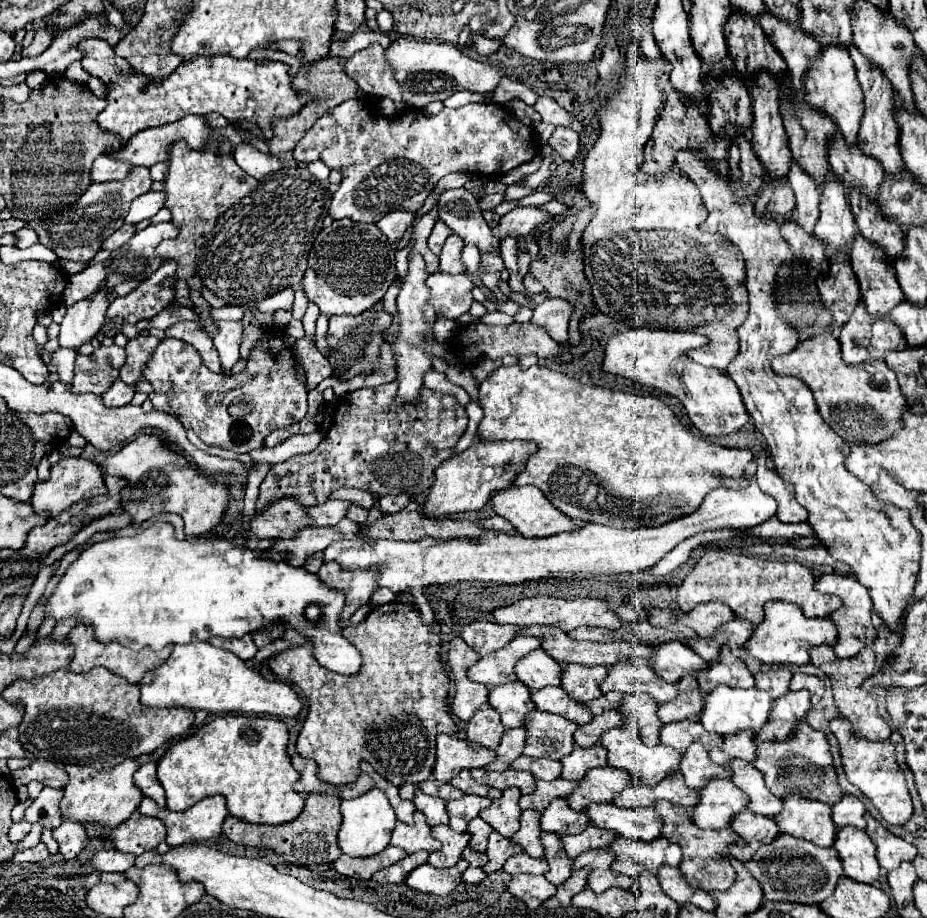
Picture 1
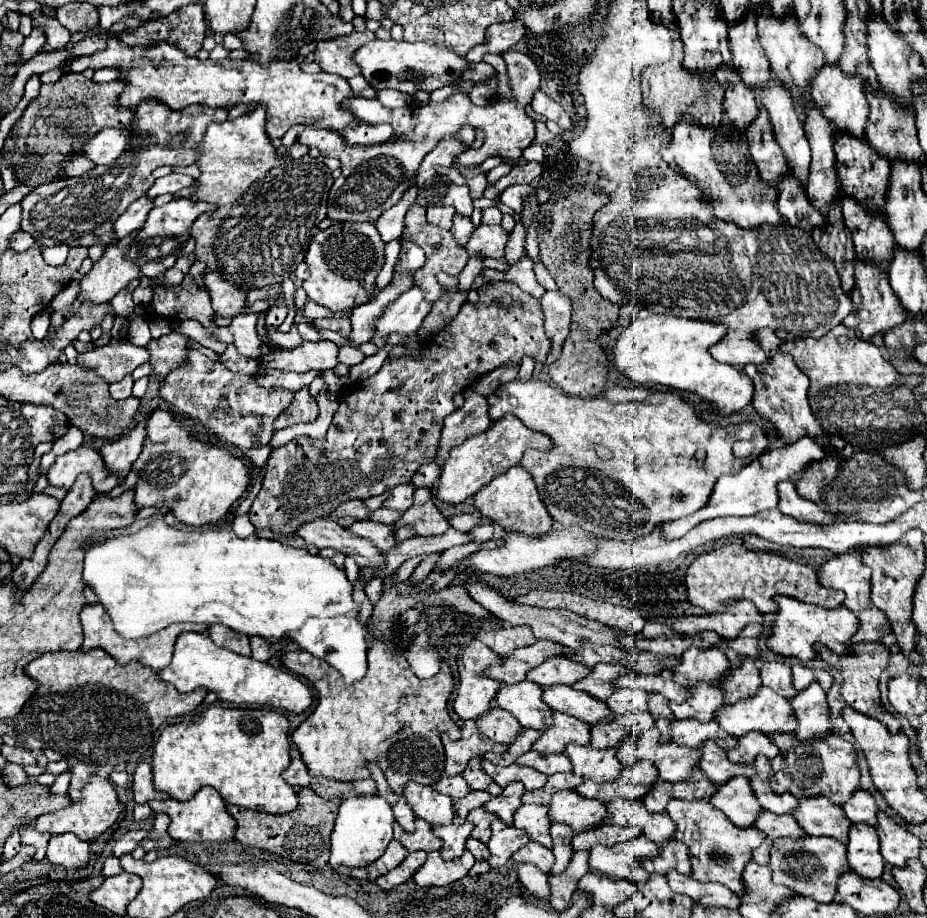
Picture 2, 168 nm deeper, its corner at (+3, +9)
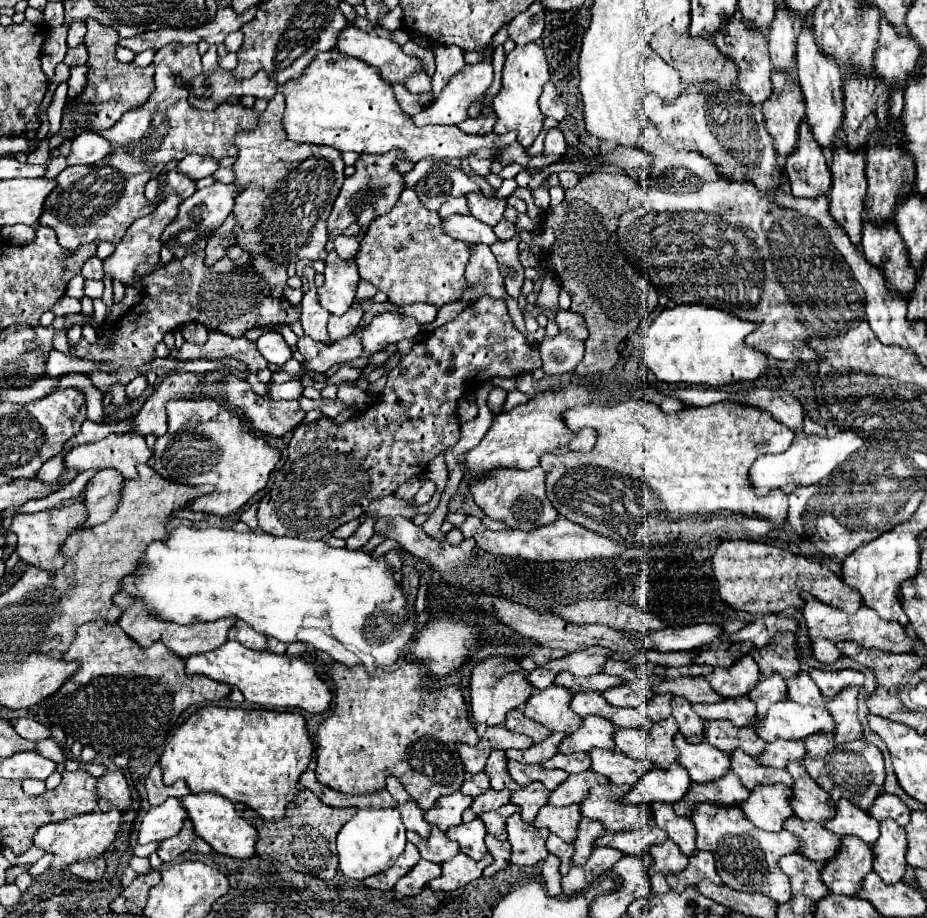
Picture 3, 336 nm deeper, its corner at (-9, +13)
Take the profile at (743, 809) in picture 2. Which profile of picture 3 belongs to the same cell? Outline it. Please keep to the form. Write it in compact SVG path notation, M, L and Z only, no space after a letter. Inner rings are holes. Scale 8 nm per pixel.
M760 785L758 789L754 789L754 793L750 793L750 797L740 805L746 813L746 817L762 831L782 831L784 829L784 821L794 817L794 809L790 807L790 799L792 799L792 791L786 785Z

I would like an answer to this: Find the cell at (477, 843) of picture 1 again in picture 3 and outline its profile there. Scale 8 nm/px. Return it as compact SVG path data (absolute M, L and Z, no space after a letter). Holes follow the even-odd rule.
M504 805L502 809L496 809L496 811L488 811L488 813L482 813L482 821L486 825L486 831L498 839L508 839L506 835L506 819L512 815L512 813L520 813L518 805Z

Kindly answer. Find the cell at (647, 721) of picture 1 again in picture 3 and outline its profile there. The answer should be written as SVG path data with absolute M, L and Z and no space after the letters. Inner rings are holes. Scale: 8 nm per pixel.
M672 697L672 715L686 741L690 743L704 741L704 719L700 719L694 713L690 701L686 701L684 697Z

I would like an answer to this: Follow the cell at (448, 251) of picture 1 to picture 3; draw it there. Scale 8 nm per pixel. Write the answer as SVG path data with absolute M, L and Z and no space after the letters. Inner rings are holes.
M480 191L478 193L468 193L468 205L470 205L470 213L480 219L482 223L494 227L502 215L504 215L504 209L506 209L506 199L500 199L500 197L486 197L482 195Z

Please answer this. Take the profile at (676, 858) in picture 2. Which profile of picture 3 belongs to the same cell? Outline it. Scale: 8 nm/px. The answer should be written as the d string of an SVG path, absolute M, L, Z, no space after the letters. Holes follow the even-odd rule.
M700 851L700 853L696 853L694 857L690 857L688 867L686 867L682 873L674 875L670 889L676 891L676 893L682 893L682 891L688 889L688 887L694 887L694 889L696 889L696 885L698 885L702 879L710 879L710 881L716 883L716 885L724 885L722 879L718 877L718 873L716 873L714 857L712 857L712 853L708 853L708 851Z

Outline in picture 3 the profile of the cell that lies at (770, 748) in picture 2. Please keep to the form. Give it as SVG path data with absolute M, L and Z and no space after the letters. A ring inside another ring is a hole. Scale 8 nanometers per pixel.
M778 739L776 745L772 743L764 757L758 757L758 761L762 761L762 765L766 767L778 767L778 769L784 769L790 761L802 761L806 755L806 747L802 741L782 741Z

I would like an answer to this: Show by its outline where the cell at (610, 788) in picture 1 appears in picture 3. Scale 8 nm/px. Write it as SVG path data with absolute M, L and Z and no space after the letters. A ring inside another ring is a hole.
M672 765L670 769L648 769L636 785L622 797L630 805L638 803L676 803L686 797L692 781L684 767Z

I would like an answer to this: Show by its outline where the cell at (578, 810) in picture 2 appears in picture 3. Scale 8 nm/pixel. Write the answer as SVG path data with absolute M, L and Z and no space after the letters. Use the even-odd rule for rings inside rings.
M594 785L586 801L582 801L582 815L602 821L606 831L632 831L646 827L654 815L648 805L628 805L618 801L630 787Z

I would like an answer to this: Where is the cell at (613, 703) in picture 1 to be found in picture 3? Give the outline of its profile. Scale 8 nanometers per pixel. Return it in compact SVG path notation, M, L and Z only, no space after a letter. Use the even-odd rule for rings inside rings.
M654 695L642 709L654 719L654 721L662 721L670 715L670 695Z

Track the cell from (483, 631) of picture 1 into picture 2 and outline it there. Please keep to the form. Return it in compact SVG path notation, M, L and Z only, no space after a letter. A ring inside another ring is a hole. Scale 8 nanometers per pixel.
M506 625L506 627L498 627L492 631L484 631L480 629L476 633L476 639L482 641L484 645L488 645L494 653L498 655L508 655L512 649L534 643L534 635L528 629L528 625Z

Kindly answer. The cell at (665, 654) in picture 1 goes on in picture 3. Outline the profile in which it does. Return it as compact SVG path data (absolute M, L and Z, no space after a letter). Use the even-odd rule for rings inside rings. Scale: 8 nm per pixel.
M746 655L728 669L714 669L714 673L710 673L706 679L718 695L722 695L724 699L736 699L748 695L750 689L758 683L760 667L754 657Z

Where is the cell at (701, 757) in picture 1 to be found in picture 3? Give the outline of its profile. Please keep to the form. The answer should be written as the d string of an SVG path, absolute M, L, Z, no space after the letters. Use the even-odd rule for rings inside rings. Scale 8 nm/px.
M736 749L732 753L732 767L730 769L740 777L742 785L748 791L754 791L758 785L770 785L770 783L784 783L788 787L794 785L794 779L786 769L764 767L748 753L742 753L742 749Z

